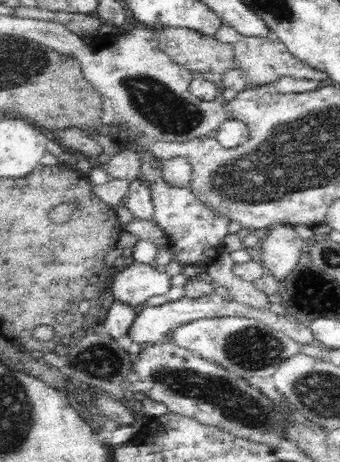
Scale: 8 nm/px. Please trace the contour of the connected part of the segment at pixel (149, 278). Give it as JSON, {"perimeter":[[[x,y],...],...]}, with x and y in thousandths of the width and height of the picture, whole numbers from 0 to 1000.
{"perimeter":[[[379,561],[338,597],[329,619],[341,649],[397,665],[450,641],[488,639],[503,628],[506,602],[479,584]]]}

